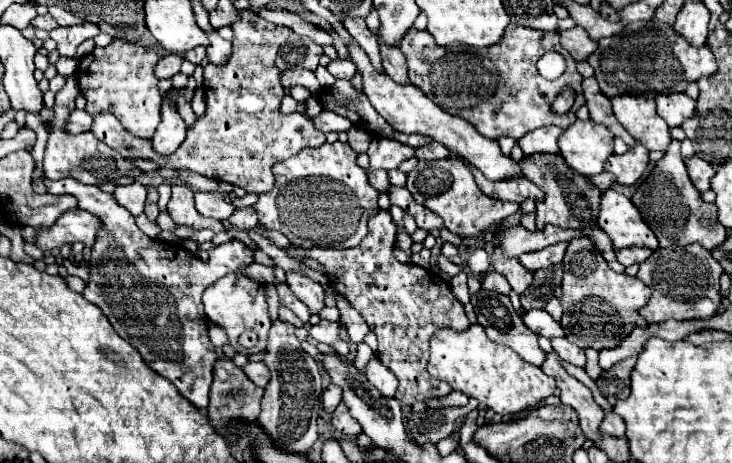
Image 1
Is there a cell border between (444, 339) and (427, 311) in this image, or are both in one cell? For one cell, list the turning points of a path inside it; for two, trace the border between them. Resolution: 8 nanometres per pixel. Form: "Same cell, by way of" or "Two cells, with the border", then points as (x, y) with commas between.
Two cells, with the border (428, 362), (430, 358), (430, 341), (433, 337), (433, 334), (437, 333), (437, 330), (449, 327), (450, 329), (461, 331), (466, 330), (469, 326)

